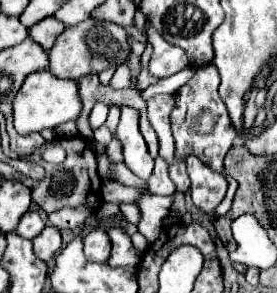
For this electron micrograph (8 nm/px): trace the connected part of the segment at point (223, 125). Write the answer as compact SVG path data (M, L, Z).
M215 65L197 67L191 81L175 93L175 107L171 111L171 129L173 129L173 137L175 137L175 159L185 161L189 155L195 155L207 167L211 167L213 171L221 173L226 178L229 183L227 201L221 201L215 211L215 215L225 215L231 209L233 195L237 191L237 181L224 174L223 157L235 143L237 133L235 133L235 127L231 125L227 107L223 105L223 101L217 93L217 87L219 87L219 73L217 73Z

